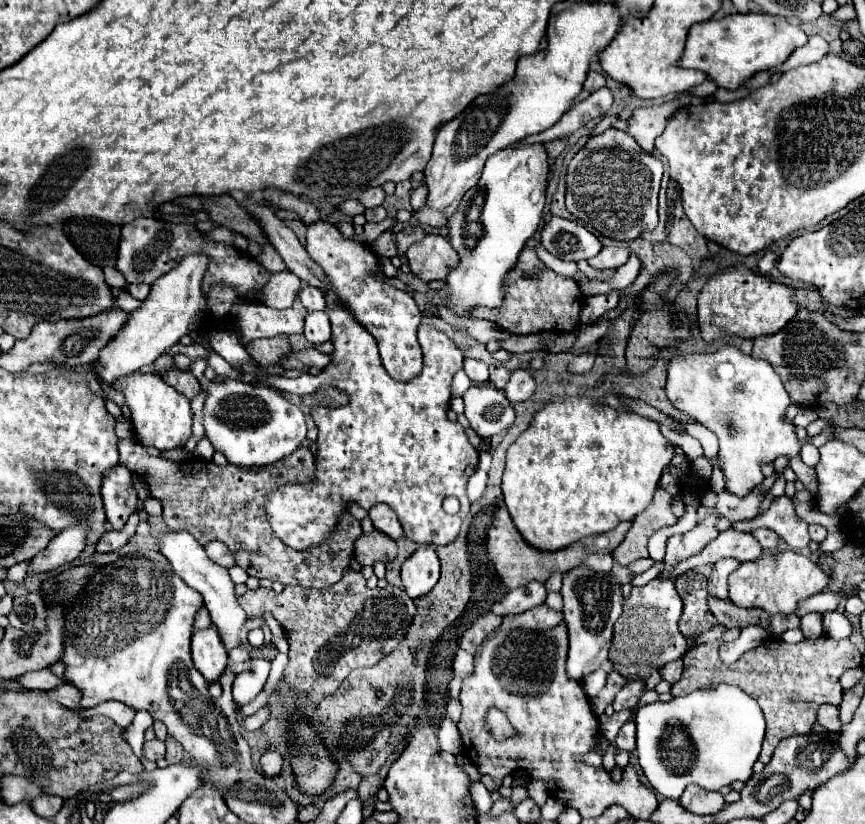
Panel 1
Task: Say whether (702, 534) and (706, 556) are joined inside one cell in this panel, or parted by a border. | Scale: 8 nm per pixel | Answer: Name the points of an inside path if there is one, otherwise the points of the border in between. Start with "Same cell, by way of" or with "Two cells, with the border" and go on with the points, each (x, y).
Two cells, with the border (668, 574), (672, 573), (676, 566), (680, 565), (684, 560), (701, 552), (708, 545), (708, 542), (718, 537), (719, 533)

